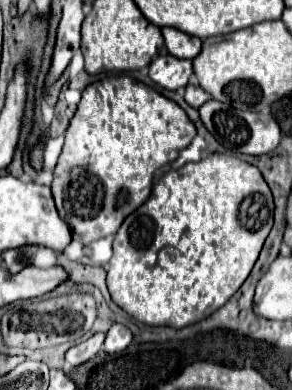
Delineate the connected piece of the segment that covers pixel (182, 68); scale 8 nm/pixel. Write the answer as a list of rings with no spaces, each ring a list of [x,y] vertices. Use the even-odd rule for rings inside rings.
[[[160,55],[150,63],[150,79],[170,91],[186,87],[192,75],[192,61],[178,59],[172,55]]]

